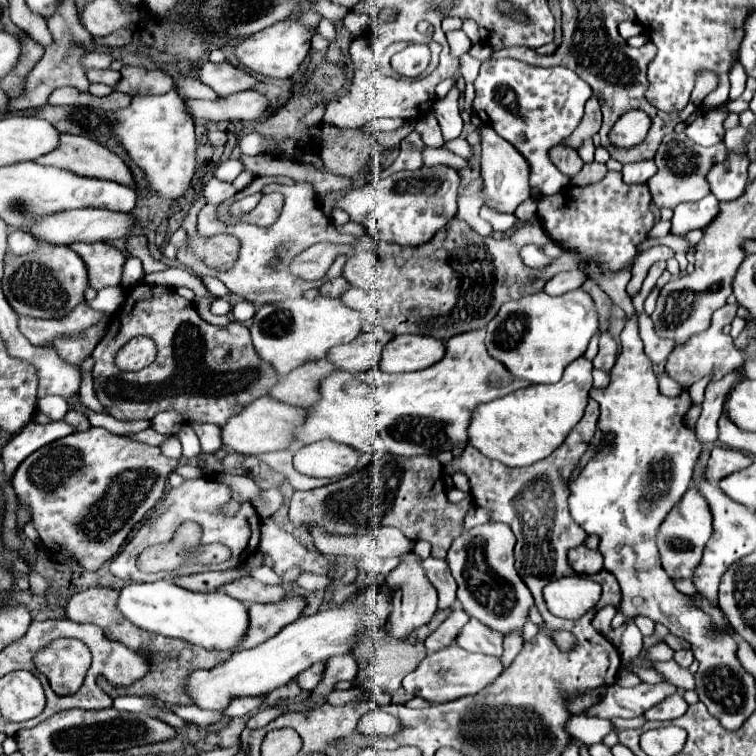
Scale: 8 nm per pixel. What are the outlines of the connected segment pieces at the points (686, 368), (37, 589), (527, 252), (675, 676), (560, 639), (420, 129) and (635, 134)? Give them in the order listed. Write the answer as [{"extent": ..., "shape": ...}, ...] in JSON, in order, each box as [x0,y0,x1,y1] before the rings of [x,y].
[{"extent":[667,303,743,387],"shape":[[[739,303],[735,305],[725,305],[721,309],[717,309],[713,313],[713,319],[711,319],[711,325],[709,329],[693,335],[693,339],[689,339],[689,343],[685,343],[685,347],[675,347],[671,351],[671,355],[667,357],[667,373],[681,385],[681,387],[689,387],[693,385],[697,379],[705,377],[705,375],[713,375],[713,381],[715,379],[721,379],[725,373],[733,371],[733,369],[739,369],[741,363],[743,363],[743,353],[739,353],[735,347],[733,347],[733,339],[729,335],[723,333],[723,327],[729,325],[733,319],[735,319],[735,313],[739,309]]]},{"extent":[29,571,51,595],"shape":[[[31,571],[31,573],[29,573],[29,581],[31,581],[31,593],[33,593],[33,595],[47,595],[49,585],[51,585],[49,579],[45,579],[43,575]]]},{"extent":[521,245,551,269],"shape":[[[525,245],[525,247],[521,249],[521,259],[523,259],[525,265],[529,265],[529,267],[533,267],[533,269],[541,269],[541,267],[545,267],[545,265],[551,265],[551,259],[549,259],[549,257],[543,253],[543,249],[537,247],[537,245]]]},{"extent":[655,661,693,689],"shape":[[[665,661],[665,663],[655,663],[655,669],[659,671],[659,673],[663,673],[665,675],[665,679],[669,681],[669,683],[673,683],[675,687],[681,687],[681,689],[693,689],[693,675],[687,671],[687,669],[683,669],[683,667],[679,667],[675,661]]]},{"extent":[553,631,573,651],"shape":[[[555,631],[553,633],[553,641],[557,643],[557,647],[561,647],[561,651],[571,651],[573,649],[573,635],[569,635],[569,631]]]},{"extent":[415,107,443,147],"shape":[[[431,107],[431,111],[415,125],[415,131],[421,135],[421,139],[423,139],[423,143],[425,145],[429,145],[429,147],[443,147],[443,137],[441,137],[441,129],[439,129],[439,125],[437,125],[437,119],[433,117],[433,107]]]},{"extent":[609,111,647,147],"shape":[[[629,111],[609,131],[609,141],[615,147],[635,147],[647,135],[647,113]]]}]

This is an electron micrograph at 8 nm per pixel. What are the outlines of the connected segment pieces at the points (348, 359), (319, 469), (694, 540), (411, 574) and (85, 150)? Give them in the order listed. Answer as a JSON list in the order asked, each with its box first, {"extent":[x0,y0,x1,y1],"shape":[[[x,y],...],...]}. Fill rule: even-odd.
[{"extent":[325,327,393,373],"shape":[[[377,327],[361,333],[357,339],[353,339],[353,343],[333,347],[333,351],[329,351],[325,359],[329,359],[329,363],[333,363],[339,371],[341,369],[349,373],[367,371],[377,367],[381,349],[385,347],[387,341],[391,341],[391,337],[393,337],[391,333]]]},{"extent":[293,441,357,477],"shape":[[[333,441],[305,445],[293,457],[295,469],[307,477],[343,477],[355,469],[357,461],[357,451]]]},{"extent":[657,487,713,579],"shape":[[[691,487],[681,503],[677,507],[673,507],[673,511],[667,515],[667,519],[663,521],[663,525],[659,527],[657,533],[657,547],[661,553],[661,563],[665,573],[671,579],[693,579],[693,567],[697,567],[697,563],[701,563],[701,555],[703,549],[713,533],[713,517],[709,515],[709,505],[705,503],[705,499],[701,497],[701,493]]]},{"extent":[385,551,437,637],"shape":[[[407,551],[399,559],[401,559],[401,563],[391,573],[387,573],[385,583],[387,583],[389,591],[393,591],[391,633],[397,637],[405,637],[413,629],[429,623],[429,619],[437,611],[437,589],[427,579],[427,571],[421,565],[421,557],[415,551]]]},{"extent":[35,135,133,187],"shape":[[[61,135],[59,147],[55,147],[49,155],[43,155],[41,159],[35,159],[35,163],[41,163],[45,167],[63,167],[65,171],[71,171],[81,177],[93,177],[93,179],[105,179],[105,181],[117,181],[121,185],[133,187],[133,177],[129,167],[123,163],[121,157],[111,153],[107,147],[99,145],[93,139],[87,139],[83,135]]]}]

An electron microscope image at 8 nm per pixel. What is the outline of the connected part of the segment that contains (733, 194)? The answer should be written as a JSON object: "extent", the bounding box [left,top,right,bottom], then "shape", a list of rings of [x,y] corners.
{"extent":[707,157,749,201],"shape":[[[729,157],[725,163],[719,163],[709,171],[707,179],[719,201],[733,201],[745,193],[749,163],[749,157]]]}

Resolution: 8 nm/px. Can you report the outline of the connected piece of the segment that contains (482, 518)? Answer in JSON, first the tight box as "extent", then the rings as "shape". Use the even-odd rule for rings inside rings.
{"extent":[463,507,489,531],"shape":[[[471,507],[463,519],[463,531],[469,531],[477,525],[483,525],[489,521],[489,515],[481,507]]]}

